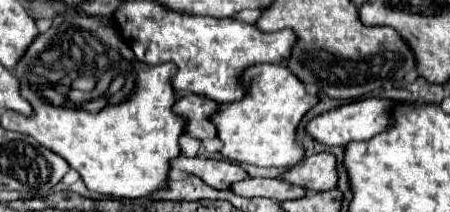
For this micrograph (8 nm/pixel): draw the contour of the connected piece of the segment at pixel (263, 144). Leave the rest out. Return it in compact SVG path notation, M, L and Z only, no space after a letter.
M256 64L246 68L242 72L242 86L246 90L242 100L222 104L214 116L210 116L222 140L220 154L226 160L254 166L296 166L304 158L302 146L296 144L296 126L318 98L310 96L304 84L284 68L284 64Z

